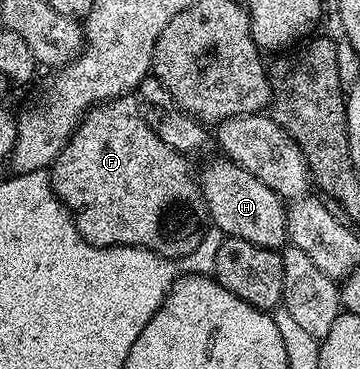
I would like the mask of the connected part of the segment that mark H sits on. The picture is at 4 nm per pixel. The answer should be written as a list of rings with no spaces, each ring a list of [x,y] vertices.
[[[219,159],[210,163],[198,178],[200,196],[210,214],[210,222],[225,237],[242,239],[262,248],[281,249],[287,241],[287,209],[283,199],[237,163]]]

